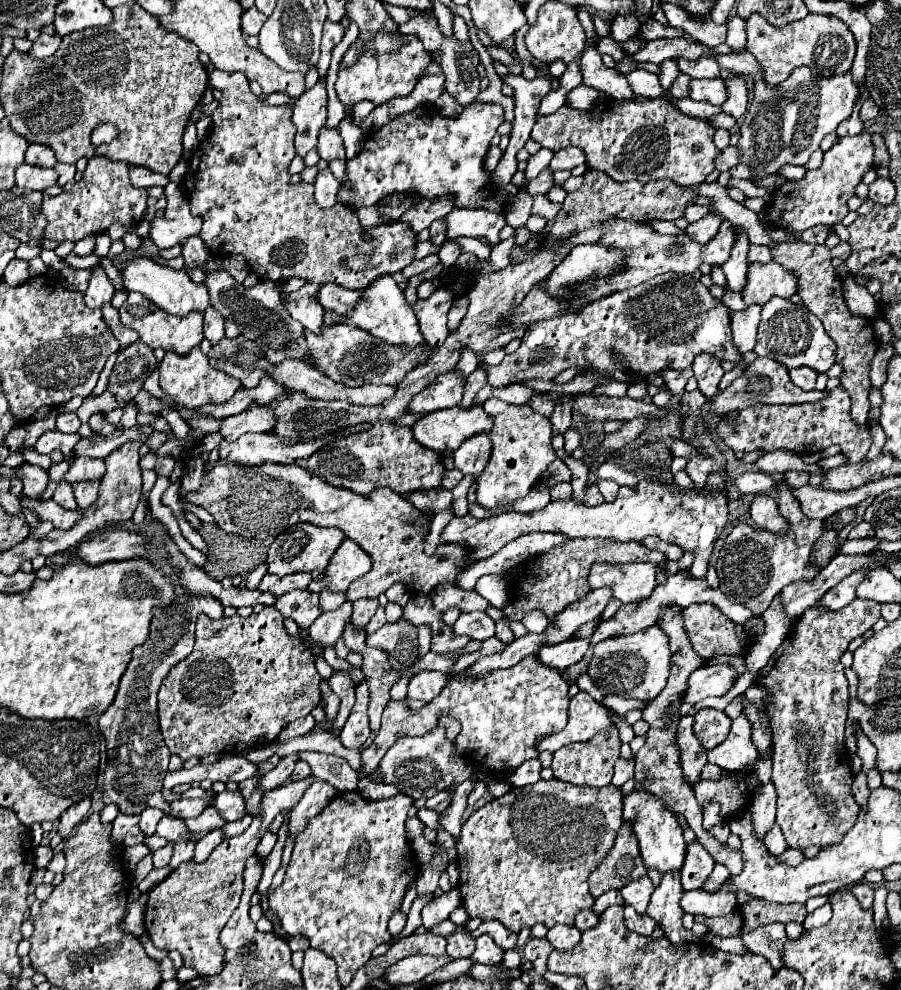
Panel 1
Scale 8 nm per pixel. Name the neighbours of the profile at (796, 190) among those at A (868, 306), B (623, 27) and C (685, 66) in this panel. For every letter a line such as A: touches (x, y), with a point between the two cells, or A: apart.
A: apart
B: apart
C: apart

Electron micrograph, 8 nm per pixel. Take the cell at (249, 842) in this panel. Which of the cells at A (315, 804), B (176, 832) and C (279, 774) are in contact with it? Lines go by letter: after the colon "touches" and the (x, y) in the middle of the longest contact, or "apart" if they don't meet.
A: touches (302, 795)
B: apart
C: touches (273, 788)

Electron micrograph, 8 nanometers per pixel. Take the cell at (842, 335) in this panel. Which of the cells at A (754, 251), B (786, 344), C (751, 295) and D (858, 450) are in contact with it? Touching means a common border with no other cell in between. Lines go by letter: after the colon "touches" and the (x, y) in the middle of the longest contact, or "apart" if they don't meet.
A: touches (770, 253)
B: touches (823, 327)
C: touches (788, 271)
D: touches (850, 407)

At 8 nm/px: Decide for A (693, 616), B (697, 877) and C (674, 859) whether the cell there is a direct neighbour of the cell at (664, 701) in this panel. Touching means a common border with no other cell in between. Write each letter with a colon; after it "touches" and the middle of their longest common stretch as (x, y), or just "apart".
A: touches (689, 638)
B: touches (706, 850)
C: touches (657, 799)

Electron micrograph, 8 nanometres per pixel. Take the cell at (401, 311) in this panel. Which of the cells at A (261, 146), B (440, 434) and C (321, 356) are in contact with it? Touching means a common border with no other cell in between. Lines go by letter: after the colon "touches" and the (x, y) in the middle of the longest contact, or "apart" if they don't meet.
A: touches (374, 279)
B: apart
C: touches (379, 337)

